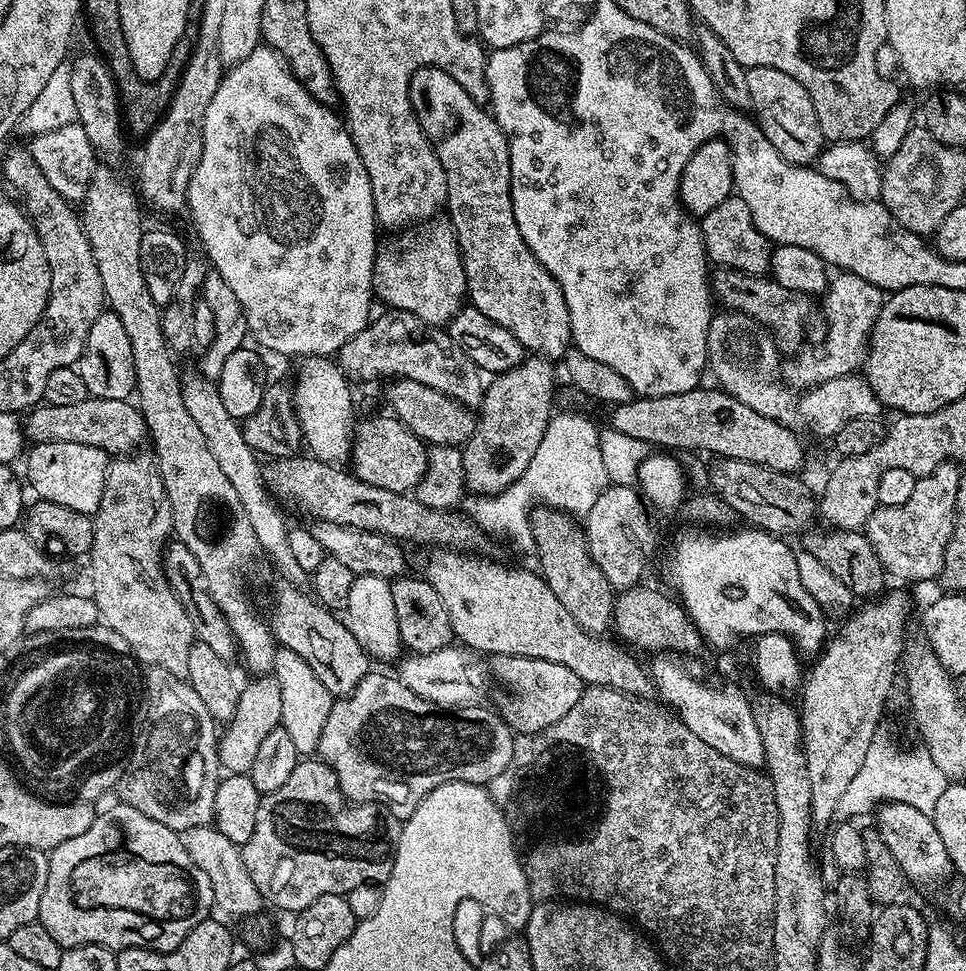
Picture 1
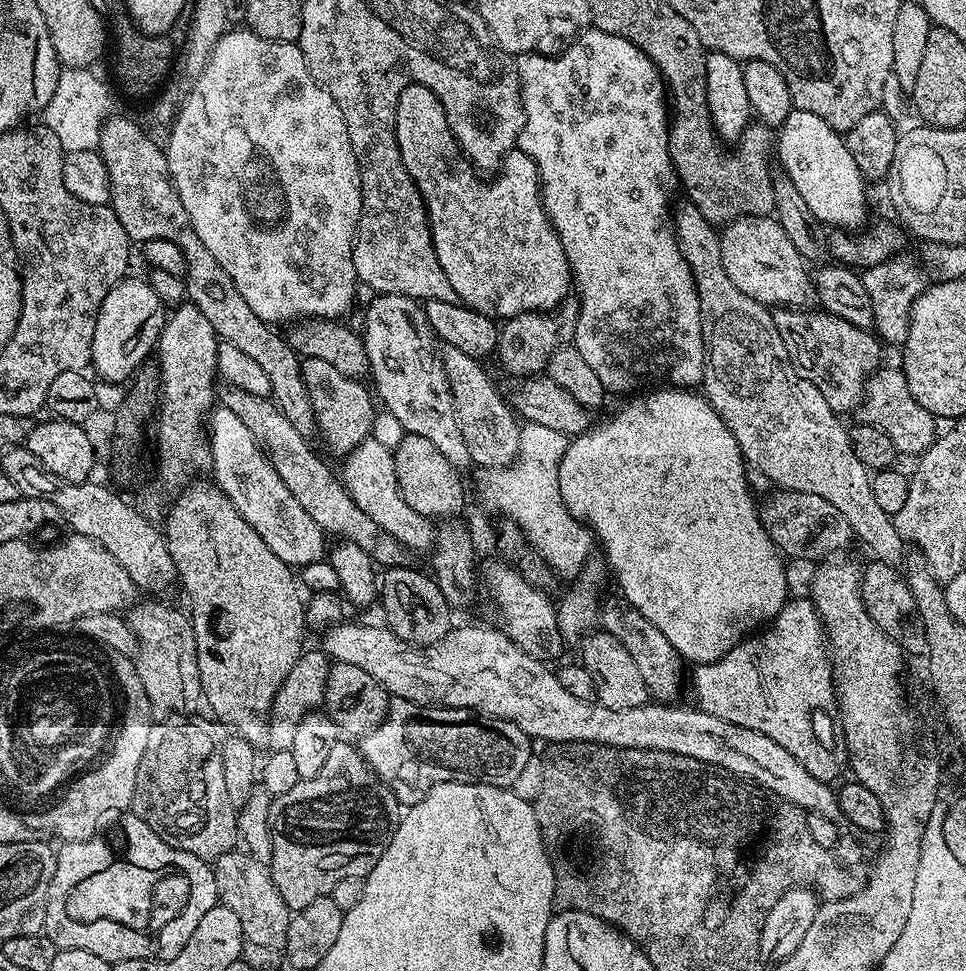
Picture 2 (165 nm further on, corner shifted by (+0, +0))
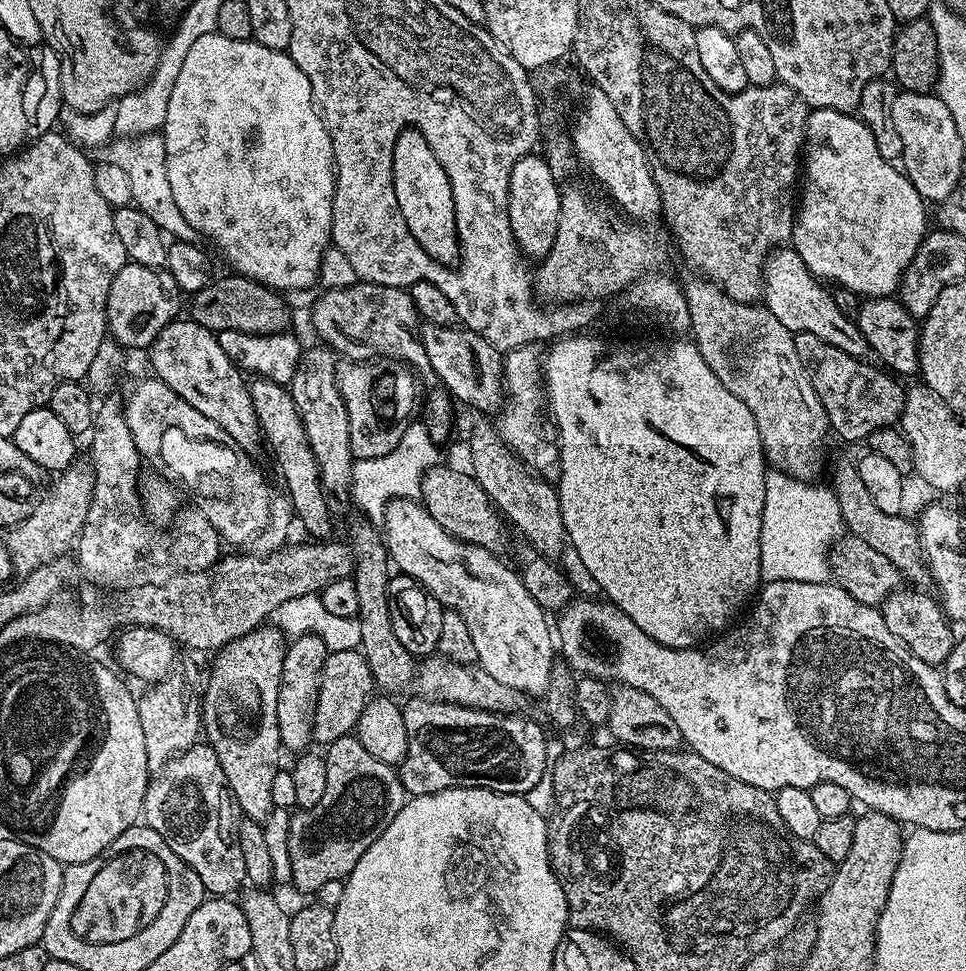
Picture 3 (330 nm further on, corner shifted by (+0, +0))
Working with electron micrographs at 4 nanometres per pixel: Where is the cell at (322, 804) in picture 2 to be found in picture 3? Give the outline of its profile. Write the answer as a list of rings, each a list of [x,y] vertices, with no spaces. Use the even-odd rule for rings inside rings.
[[[349,734],[327,745],[326,755],[326,790],[322,802],[307,810],[300,810],[292,816],[290,822],[290,864],[292,866],[293,889],[300,892],[319,893],[325,882],[344,880],[354,870],[358,858],[370,850],[370,846],[394,822],[394,814],[402,810],[406,793],[397,769],[386,762],[378,762],[374,754],[366,751],[366,746],[358,742],[355,735]]]

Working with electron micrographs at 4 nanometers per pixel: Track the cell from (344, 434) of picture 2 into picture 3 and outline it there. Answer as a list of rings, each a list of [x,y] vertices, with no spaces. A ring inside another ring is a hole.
[[[373,358],[371,360],[341,359],[336,365],[336,381],[342,394],[342,402],[346,402],[346,418],[350,422],[350,450],[356,460],[380,458],[394,450],[406,433],[408,425],[413,423],[412,411],[416,408],[416,380],[413,369],[403,360],[391,358]]]

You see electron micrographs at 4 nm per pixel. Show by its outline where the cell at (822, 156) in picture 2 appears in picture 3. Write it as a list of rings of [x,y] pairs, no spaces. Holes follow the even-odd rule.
[[[829,108],[811,109],[808,113],[808,125],[804,139],[806,151],[802,156],[802,191],[798,196],[798,211],[792,225],[791,247],[795,248],[798,258],[802,258],[802,262],[806,262],[808,273],[817,281],[833,280],[833,285],[846,289],[850,294],[857,292],[860,298],[891,297],[899,289],[900,277],[910,266],[918,246],[929,231],[928,216],[924,213],[926,201],[895,163],[889,162],[886,158],[882,158],[882,154],[878,154],[878,142],[874,142],[874,134],[870,134],[870,130],[864,125],[864,121],[860,119],[859,115]]]

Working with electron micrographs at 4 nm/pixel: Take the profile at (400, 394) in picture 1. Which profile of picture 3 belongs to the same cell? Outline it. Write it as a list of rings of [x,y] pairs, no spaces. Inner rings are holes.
[[[231,274],[213,279],[202,290],[191,293],[192,312],[190,319],[198,322],[198,326],[206,326],[211,332],[238,330],[248,334],[274,334],[283,332],[289,327],[292,312],[283,300],[281,293],[275,288],[267,288],[257,280],[248,276]]]

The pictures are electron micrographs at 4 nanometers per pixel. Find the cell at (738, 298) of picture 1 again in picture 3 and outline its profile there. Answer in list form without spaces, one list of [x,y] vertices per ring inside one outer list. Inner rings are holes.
[[[795,333],[798,358],[802,358],[802,366],[822,402],[828,415],[828,422],[833,433],[836,432],[844,440],[867,441],[874,430],[891,428],[897,423],[904,409],[905,385],[895,375],[889,374],[883,367],[875,363],[868,364],[867,359],[859,360],[850,354],[842,354],[838,346],[830,346],[830,342],[822,342],[822,338],[814,338],[814,334]]]

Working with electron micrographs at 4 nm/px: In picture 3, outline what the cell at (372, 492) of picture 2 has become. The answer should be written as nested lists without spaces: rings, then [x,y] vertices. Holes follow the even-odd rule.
[[[396,499],[385,506],[382,519],[382,535],[388,546],[388,558],[397,573],[409,576],[418,581],[425,590],[434,594],[445,609],[462,614],[466,622],[466,630],[470,630],[470,642],[474,642],[476,660],[479,667],[486,670],[492,678],[498,678],[504,686],[531,694],[544,694],[550,682],[552,665],[552,648],[554,652],[554,632],[550,620],[546,617],[545,609],[526,590],[524,581],[515,571],[512,572],[500,561],[501,557],[495,552],[487,552],[482,546],[466,544],[454,538],[424,509],[423,503],[415,499]]]

